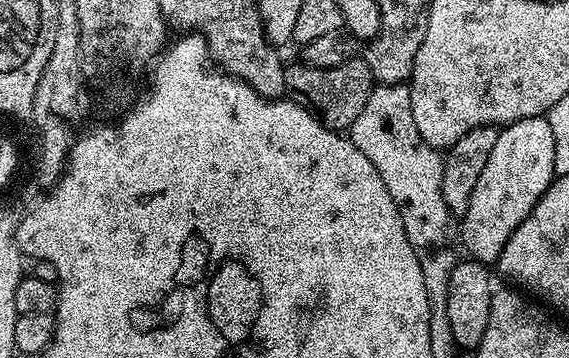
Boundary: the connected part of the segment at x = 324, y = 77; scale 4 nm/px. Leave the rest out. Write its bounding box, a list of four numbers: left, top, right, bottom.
[284,56,374,132]

